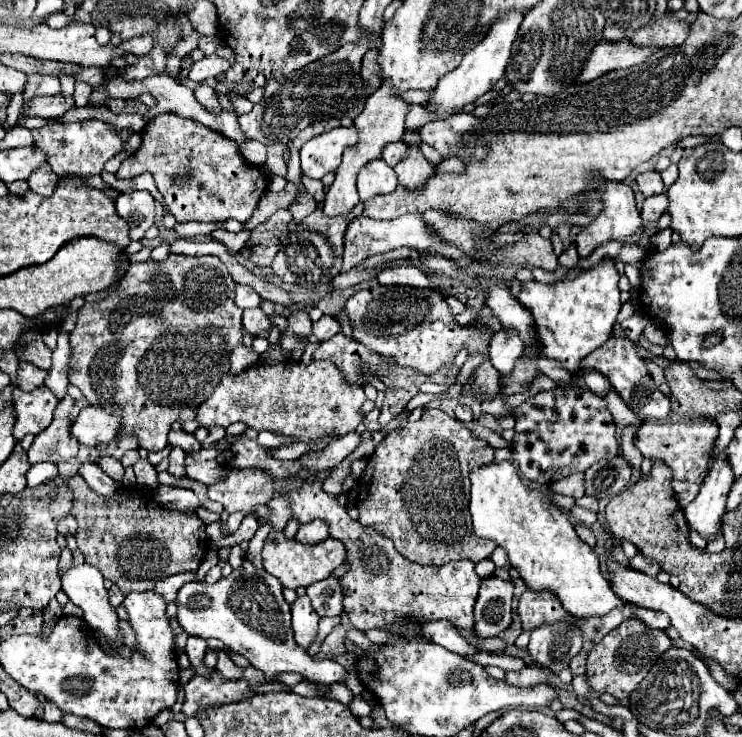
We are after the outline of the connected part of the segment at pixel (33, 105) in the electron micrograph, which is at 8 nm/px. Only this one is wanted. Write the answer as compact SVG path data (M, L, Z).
M48 95L48 97L34 97L32 101L24 103L24 113L28 117L56 117L66 113L68 109L74 107L74 97L72 95Z

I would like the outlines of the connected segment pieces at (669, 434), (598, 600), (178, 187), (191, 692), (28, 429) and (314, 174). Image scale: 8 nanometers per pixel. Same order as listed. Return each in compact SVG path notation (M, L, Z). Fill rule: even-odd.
M680 413L668 415L665 421L646 421L640 425L634 445L640 449L642 457L652 461L660 461L672 469L672 487L682 503L690 503L702 483L702 473L708 467L708 451L712 451L712 443L716 441L718 425L710 419L684 419Z
M510 461L492 463L470 473L470 515L474 533L488 537L500 545L510 565L520 573L520 579L532 591L550 591L562 607L578 617L602 617L612 609L624 607L612 591L610 581L600 571L598 555L582 539L578 539L568 515L548 501L540 491L528 489L516 467Z
M160 113L144 125L138 151L122 161L116 177L132 179L144 171L152 173L164 205L176 221L236 219L244 223L270 183L266 173L242 161L232 139L174 113Z
M256 667L246 669L246 675L242 681L226 681L218 671L212 671L212 675L200 677L194 675L186 685L184 685L184 707L182 713L186 717L196 717L196 711L202 707L214 707L214 705L224 705L224 703L234 703L242 701L248 697L246 689L254 685L262 685L264 673L258 671Z
M38 387L30 393L22 389L14 389L14 439L22 441L24 435L32 433L38 435L44 431L52 419L54 419L54 409L56 409L58 397L48 389L48 387Z
M336 127L322 135L312 137L300 149L302 173L312 179L322 179L326 173L334 173L340 165L342 151L356 145L356 127Z

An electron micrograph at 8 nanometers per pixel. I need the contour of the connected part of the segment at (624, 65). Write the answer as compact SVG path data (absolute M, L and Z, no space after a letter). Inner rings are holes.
M622 39L618 43L598 43L590 59L586 61L578 81L586 83L600 77L606 71L628 69L634 65L640 65L656 51L658 49L650 49L650 47L634 47L628 39Z

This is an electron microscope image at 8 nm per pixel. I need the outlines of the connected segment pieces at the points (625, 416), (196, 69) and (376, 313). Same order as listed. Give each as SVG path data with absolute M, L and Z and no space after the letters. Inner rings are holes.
M610 389L610 393L604 397L604 401L608 403L608 409L610 409L612 417L614 417L614 423L616 423L620 429L624 429L624 427L628 427L628 425L634 425L634 427L640 425L638 417L626 407L626 403L620 399L620 395L618 395L614 389Z
M208 55L208 57L202 57L200 61L196 61L192 67L190 67L190 73L188 77L196 83L202 83L210 77L218 77L222 73L226 73L230 69L230 63L218 55Z
M374 285L370 289L356 291L346 301L344 311L348 313L356 341L364 343L368 349L376 353L394 357L394 361L402 367L414 367L422 373L434 373L446 367L446 363L450 363L460 349L466 349L468 353L474 353L474 351L484 353L486 361L474 371L472 389L476 395L498 393L500 373L492 367L488 357L488 343L494 333L492 331L480 333L476 325L472 327L456 325L446 299L436 289Z

